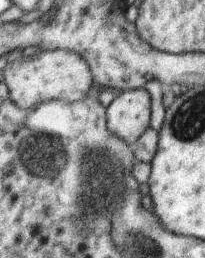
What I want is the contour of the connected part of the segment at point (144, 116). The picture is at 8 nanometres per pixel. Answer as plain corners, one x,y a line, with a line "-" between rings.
142,88
114,92
106,117
111,135
132,146
147,131
149,95

